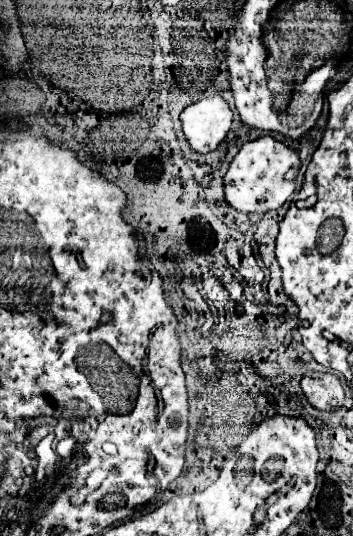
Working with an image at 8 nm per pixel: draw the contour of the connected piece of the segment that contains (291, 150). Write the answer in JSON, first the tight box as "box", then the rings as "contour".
{"box":[224,136,300,212],"contour":[[[262,136],[252,142],[246,142],[230,162],[230,168],[224,176],[226,202],[240,212],[276,210],[294,194],[298,172],[300,172],[298,148],[286,146],[284,142],[272,136]]]}

